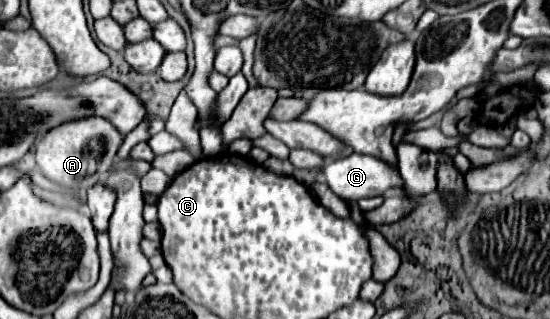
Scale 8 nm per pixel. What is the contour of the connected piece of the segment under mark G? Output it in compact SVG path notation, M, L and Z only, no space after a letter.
M350 154L346 158L338 158L334 162L328 162L324 168L326 184L330 190L340 196L342 200L360 200L360 198L370 198L370 196L384 196L388 190L402 190L402 178L398 174L396 166L386 166L382 164L380 158L370 158L366 154Z

